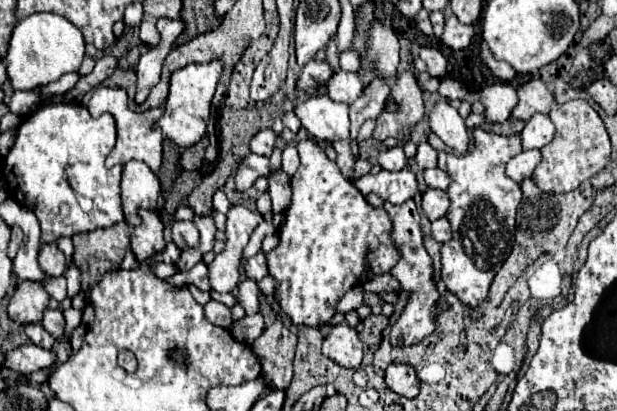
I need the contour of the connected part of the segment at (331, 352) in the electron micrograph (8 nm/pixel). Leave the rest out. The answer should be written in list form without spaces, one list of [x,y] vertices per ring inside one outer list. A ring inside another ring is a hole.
[[[340,323],[334,325],[330,335],[324,339],[322,353],[340,367],[358,369],[362,363],[362,341],[358,339],[356,329]]]

